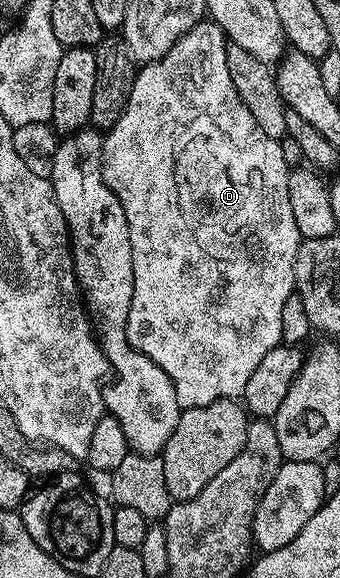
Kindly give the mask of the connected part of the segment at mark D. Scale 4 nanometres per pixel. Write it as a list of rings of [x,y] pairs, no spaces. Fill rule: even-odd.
[[[204,21],[193,29],[189,29],[189,33],[181,36],[173,45],[173,49],[169,49],[169,53],[165,53],[157,61],[142,64],[138,68],[129,93],[129,101],[125,105],[121,117],[118,121],[111,124],[103,140],[103,176],[105,177],[105,185],[109,185],[109,189],[113,189],[117,201],[121,201],[121,209],[125,209],[125,221],[129,221],[129,241],[133,249],[133,301],[129,305],[129,321],[127,322],[129,345],[133,349],[137,349],[145,357],[149,357],[149,361],[153,361],[153,365],[160,367],[169,377],[169,381],[173,381],[173,389],[177,393],[177,401],[180,408],[183,409],[209,405],[218,399],[238,400],[243,394],[245,385],[249,385],[249,377],[253,377],[253,369],[257,369],[257,365],[261,365],[265,353],[269,353],[269,349],[280,346],[281,309],[284,307],[288,297],[295,291],[295,258],[301,242],[297,221],[293,221],[293,205],[289,205],[289,177],[287,176],[289,168],[285,157],[281,157],[281,142],[265,133],[261,133],[261,128],[257,125],[257,121],[253,121],[253,113],[249,113],[249,109],[245,109],[245,105],[241,105],[241,97],[237,97],[237,89],[233,89],[233,80],[229,78],[229,64],[225,62],[227,44],[228,40],[219,26],[213,21]]]

